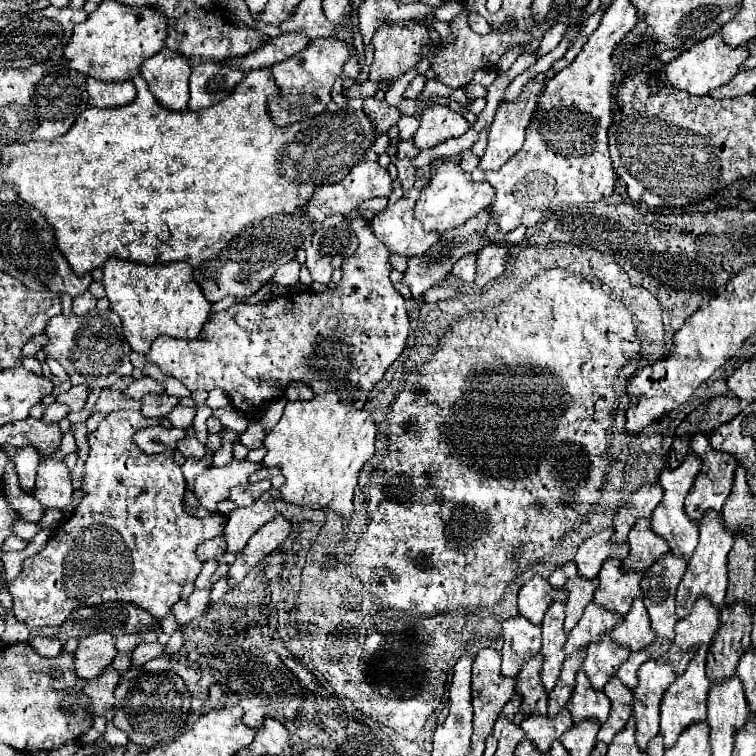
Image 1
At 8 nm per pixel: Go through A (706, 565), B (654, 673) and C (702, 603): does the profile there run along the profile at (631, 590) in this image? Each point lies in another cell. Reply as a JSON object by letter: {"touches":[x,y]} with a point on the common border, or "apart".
{"A":"apart","B":"apart","C":"apart"}

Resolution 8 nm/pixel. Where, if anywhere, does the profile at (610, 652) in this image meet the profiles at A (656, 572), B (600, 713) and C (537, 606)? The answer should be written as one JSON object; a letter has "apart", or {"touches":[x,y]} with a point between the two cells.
{"A":"apart","B":{"touches":[589,680]},"C":"apart"}

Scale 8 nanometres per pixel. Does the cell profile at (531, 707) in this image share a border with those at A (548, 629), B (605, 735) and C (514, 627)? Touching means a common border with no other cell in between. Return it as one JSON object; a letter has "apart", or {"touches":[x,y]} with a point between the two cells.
{"A":{"touches":[541,672]},"B":"apart","C":{"touches":[525,662]}}

